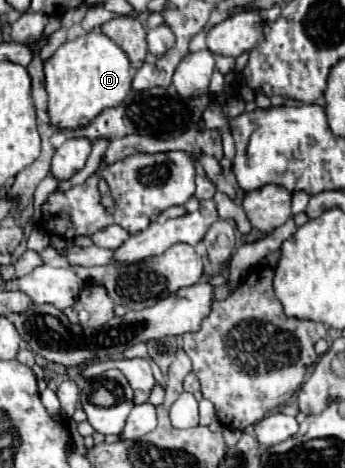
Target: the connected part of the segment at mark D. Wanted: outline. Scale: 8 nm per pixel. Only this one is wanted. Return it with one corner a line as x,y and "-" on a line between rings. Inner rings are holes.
81,27
81,37
63,43
55,55
43,63
43,69
49,95
49,117
57,129
85,127
103,109
121,105
133,83
133,67
127,53
103,35
100,27
90,32

